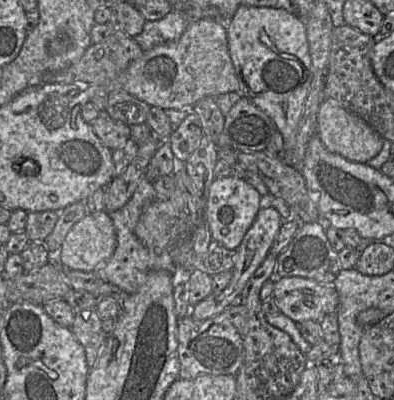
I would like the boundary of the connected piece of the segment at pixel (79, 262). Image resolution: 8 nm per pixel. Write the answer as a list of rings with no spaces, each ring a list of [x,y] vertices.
[[[101,211],[88,214],[78,221],[67,233],[59,250],[59,261],[65,268],[93,271],[100,263],[111,258],[116,248],[116,233],[109,213]]]

